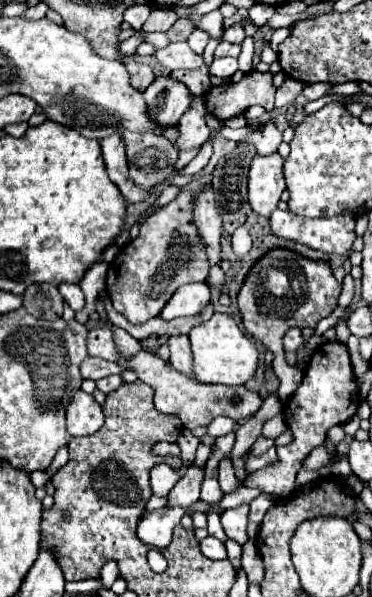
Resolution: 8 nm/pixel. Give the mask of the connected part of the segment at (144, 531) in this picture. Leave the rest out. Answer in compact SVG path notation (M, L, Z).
M198 500L194 502L192 506L172 506L172 508L158 508L158 510L152 510L152 512L146 512L140 522L138 522L138 538L148 544L148 546L154 546L154 548L166 548L168 546L168 540L172 540L172 530L174 526L180 522L180 518L186 514L186 512L202 512L202 514L208 514L212 512L212 506Z

